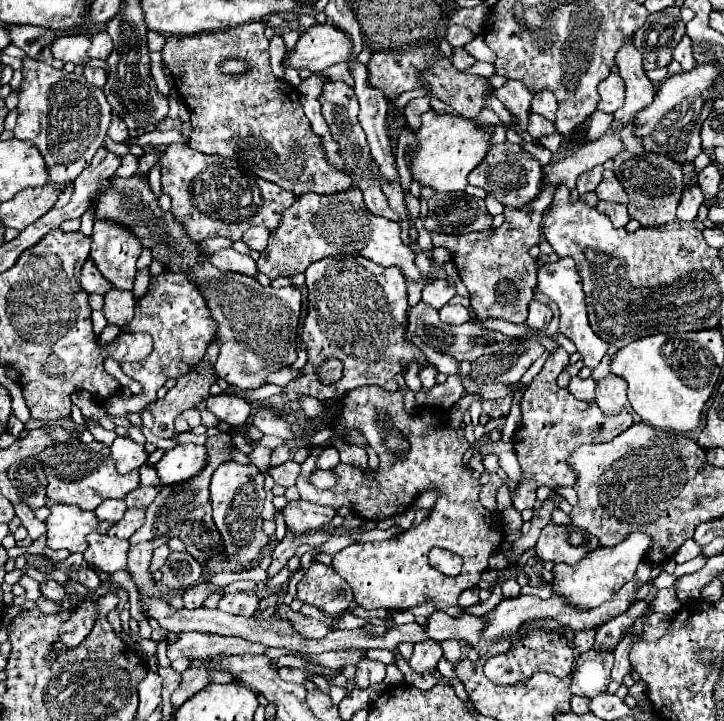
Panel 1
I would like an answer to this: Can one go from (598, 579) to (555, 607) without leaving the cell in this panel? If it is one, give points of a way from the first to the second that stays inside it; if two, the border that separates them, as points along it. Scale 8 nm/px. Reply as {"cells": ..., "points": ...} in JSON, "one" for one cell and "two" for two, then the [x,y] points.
{"cells":"two","points":[[553,595],[561,596],[571,607],[586,611],[599,608],[604,602],[608,602],[625,585]]}

